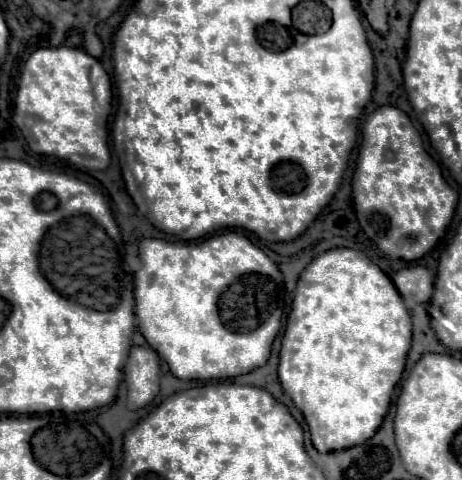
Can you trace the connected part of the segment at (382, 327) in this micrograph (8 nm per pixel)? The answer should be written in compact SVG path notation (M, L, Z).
M329 249L315 257L297 281L287 329L279 353L279 381L295 407L305 415L311 441L319 453L339 451L373 437L381 425L395 385L399 383L405 357L411 347L411 317L393 281L357 249Z

